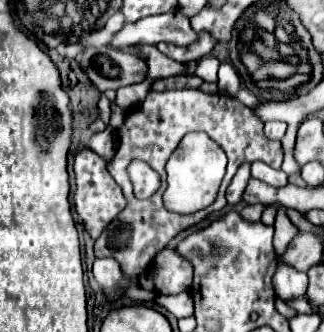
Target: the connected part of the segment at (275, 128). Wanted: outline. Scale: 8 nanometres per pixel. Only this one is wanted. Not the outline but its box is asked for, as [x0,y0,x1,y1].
[265,122,287,140]

